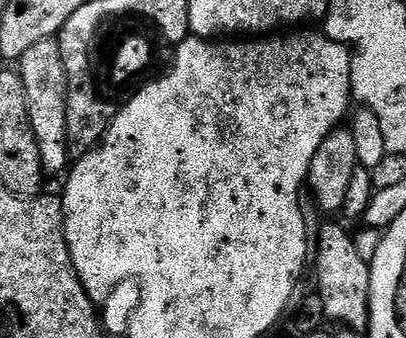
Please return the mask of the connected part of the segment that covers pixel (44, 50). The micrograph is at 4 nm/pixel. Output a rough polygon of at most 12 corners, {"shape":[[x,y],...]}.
{"shape":[[56,39],[19,62],[46,177],[70,167],[67,70]]}

